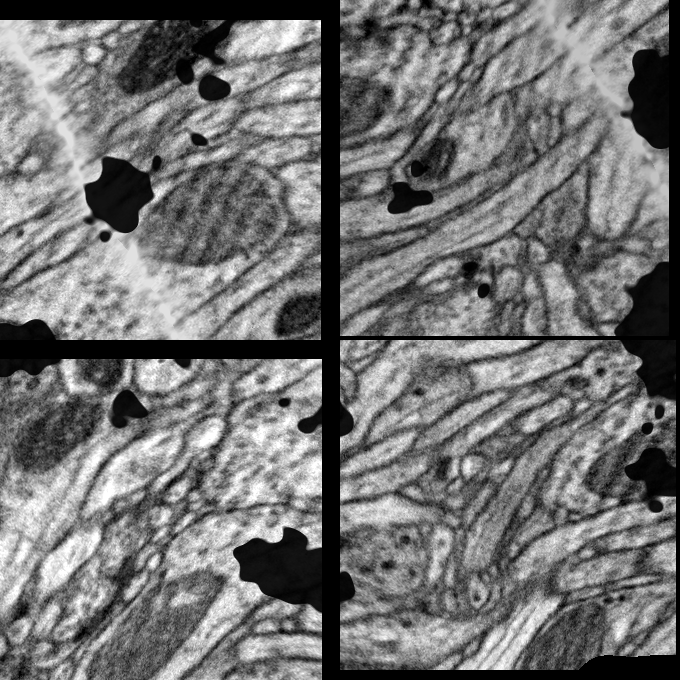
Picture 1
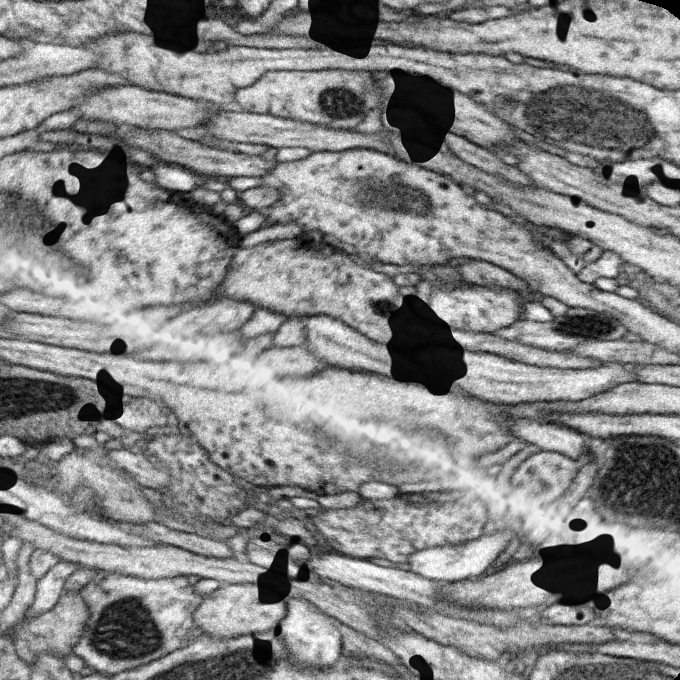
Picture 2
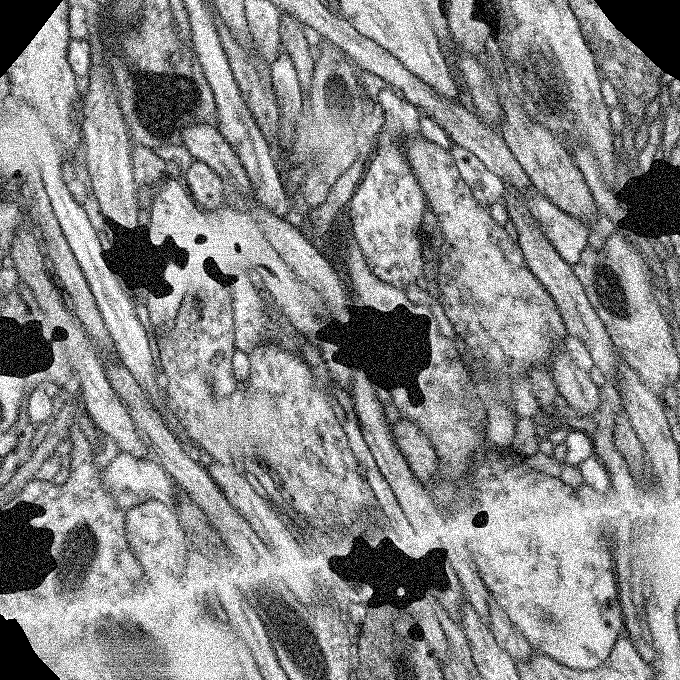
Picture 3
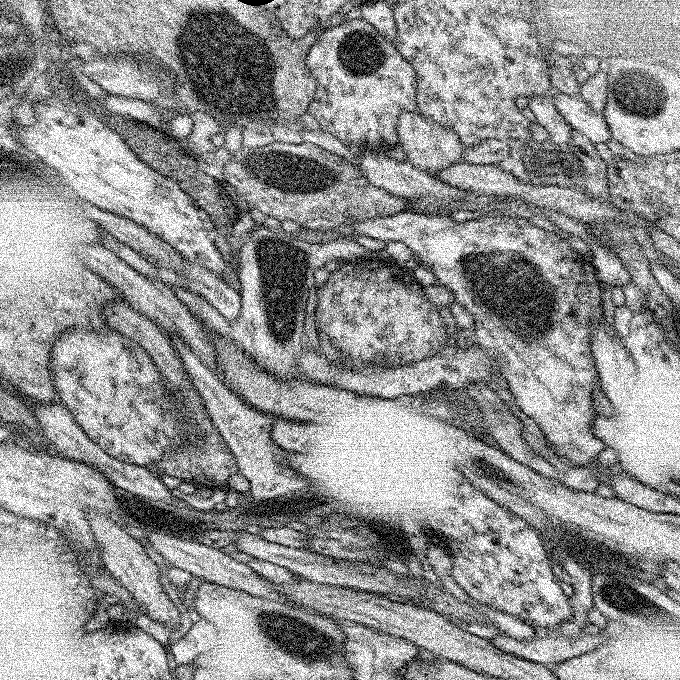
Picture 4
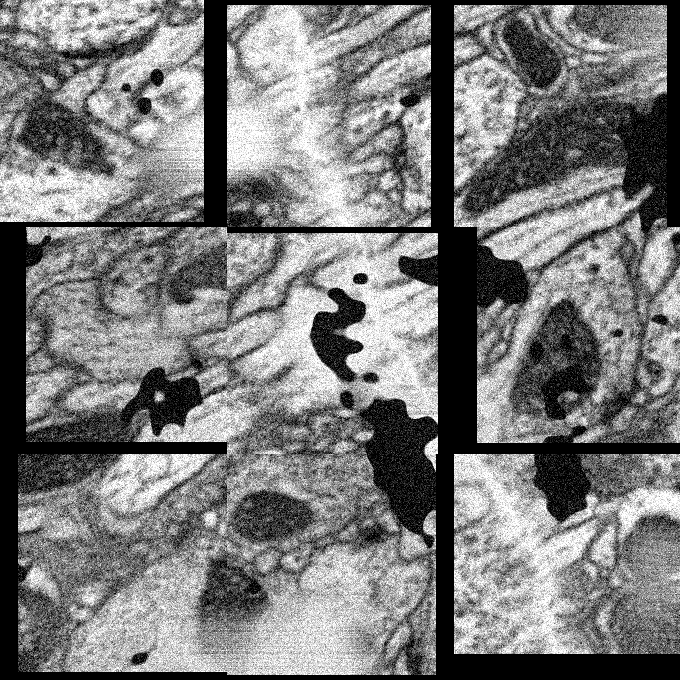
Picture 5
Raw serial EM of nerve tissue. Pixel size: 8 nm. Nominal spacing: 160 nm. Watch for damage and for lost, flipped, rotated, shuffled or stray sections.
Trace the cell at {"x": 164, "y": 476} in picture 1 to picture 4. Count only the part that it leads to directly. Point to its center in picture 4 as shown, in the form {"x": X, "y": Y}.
{"x": 491, "y": 151}

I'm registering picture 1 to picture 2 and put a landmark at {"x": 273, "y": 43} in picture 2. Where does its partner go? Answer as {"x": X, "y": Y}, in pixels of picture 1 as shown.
{"x": 513, "y": 185}

